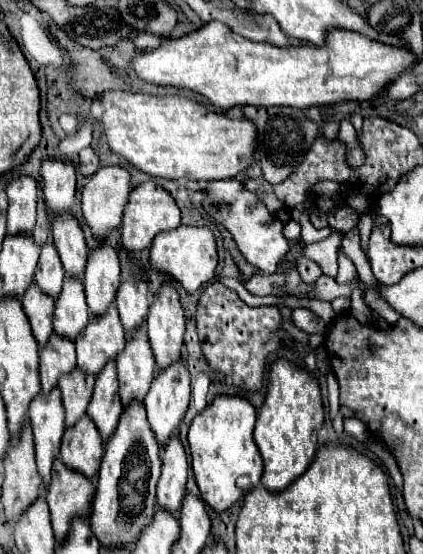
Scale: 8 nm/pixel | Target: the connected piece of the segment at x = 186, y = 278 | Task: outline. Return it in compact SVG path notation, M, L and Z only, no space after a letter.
M177 226L173 230L161 232L153 240L151 248L151 268L171 276L183 288L193 294L197 292L203 284L213 280L215 276L215 266L217 266L217 244L213 230L207 226Z

